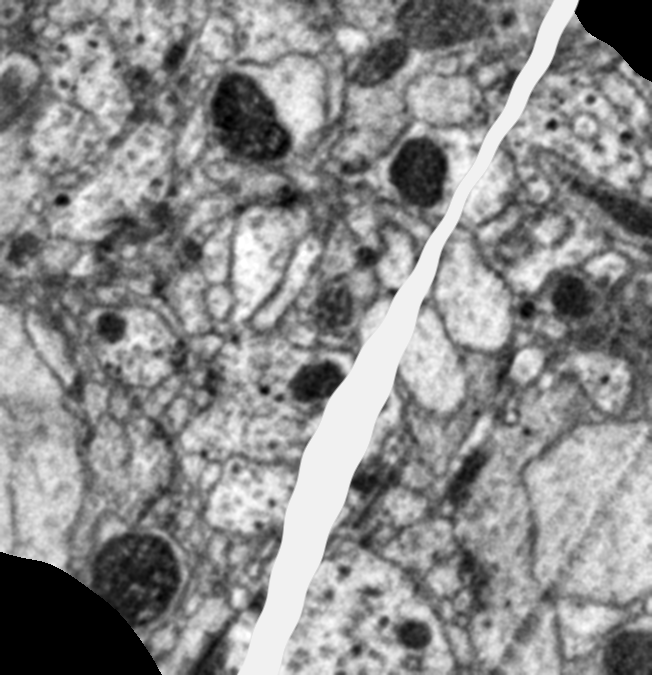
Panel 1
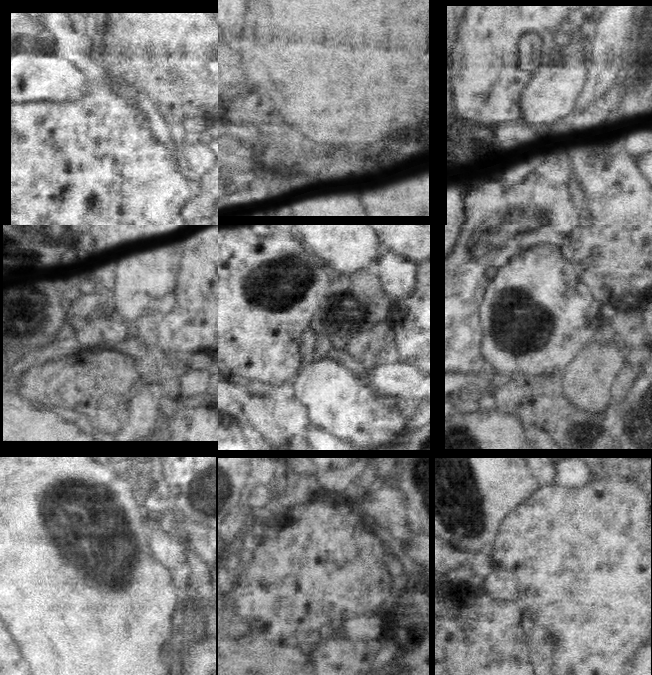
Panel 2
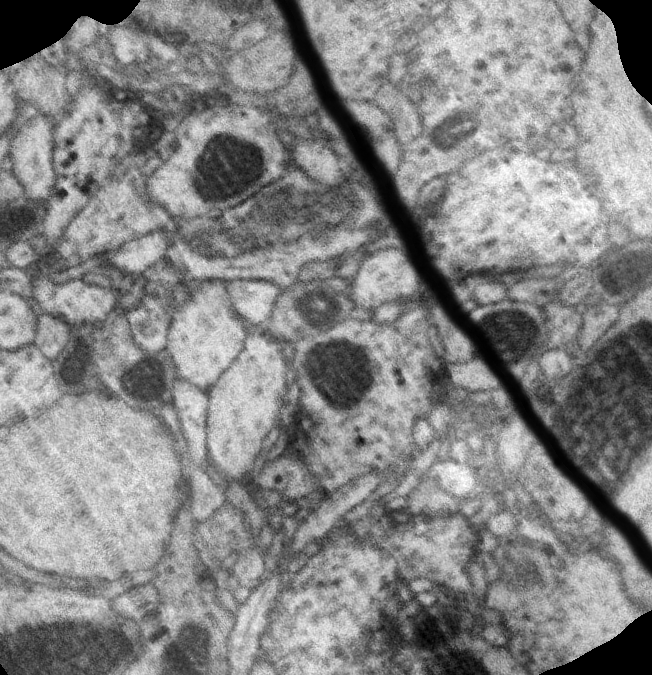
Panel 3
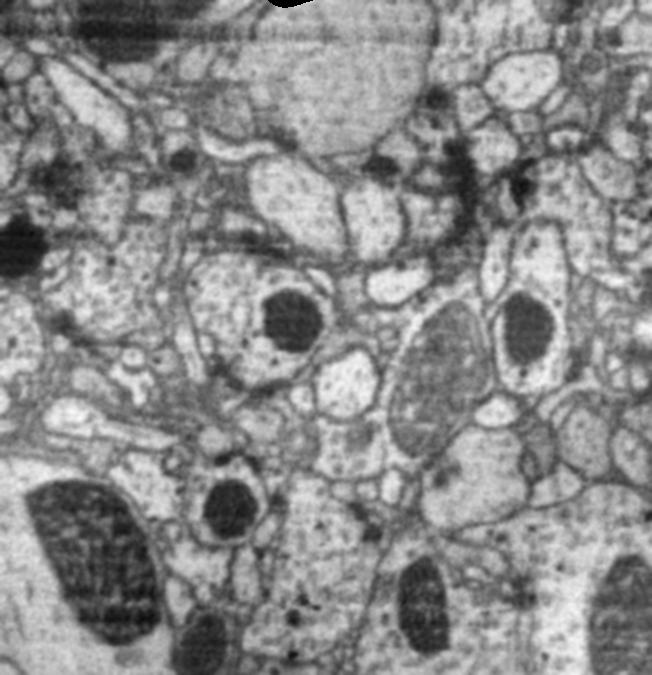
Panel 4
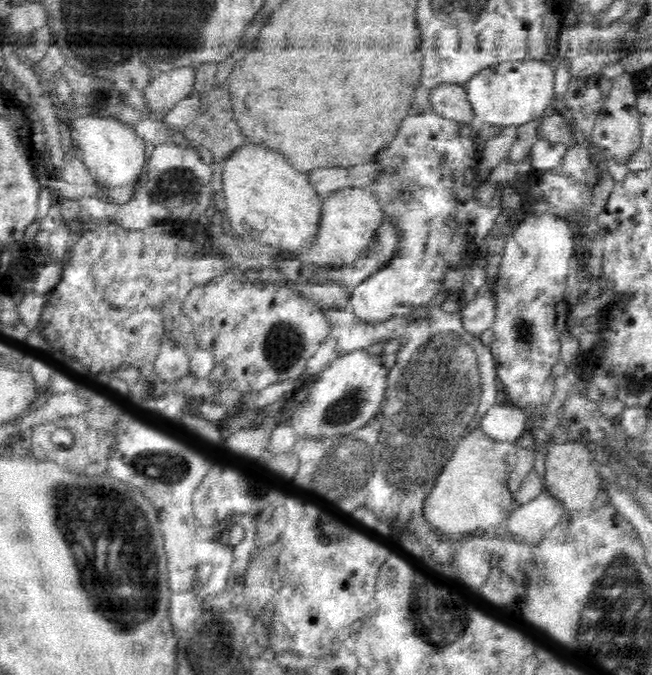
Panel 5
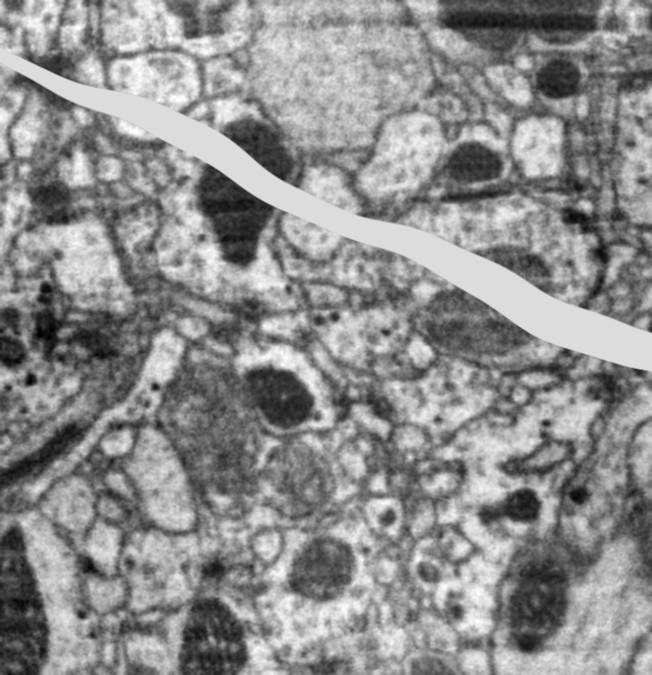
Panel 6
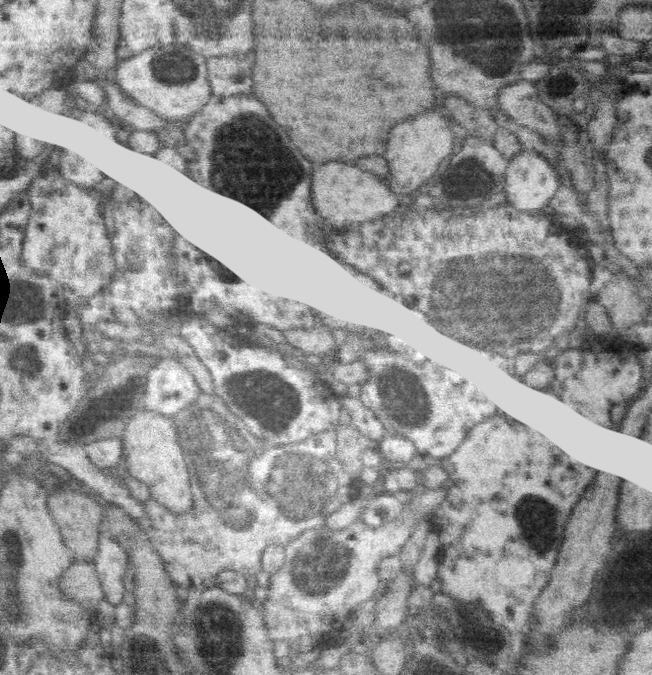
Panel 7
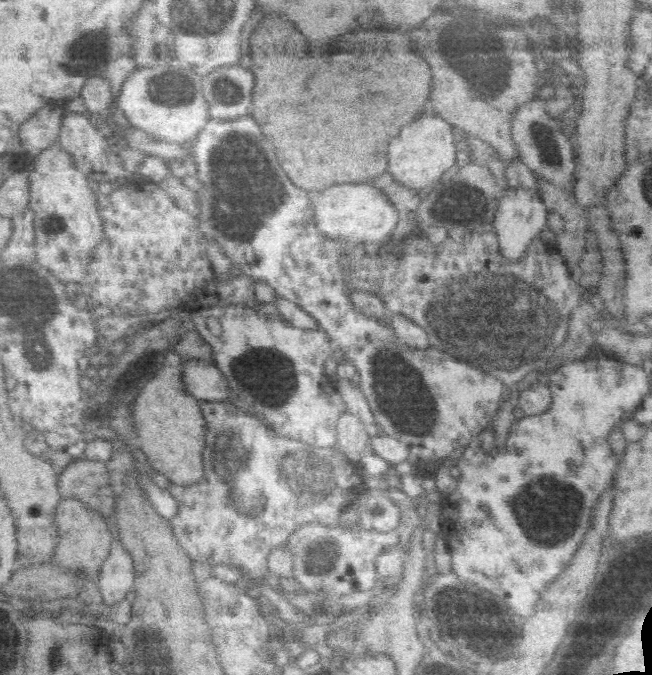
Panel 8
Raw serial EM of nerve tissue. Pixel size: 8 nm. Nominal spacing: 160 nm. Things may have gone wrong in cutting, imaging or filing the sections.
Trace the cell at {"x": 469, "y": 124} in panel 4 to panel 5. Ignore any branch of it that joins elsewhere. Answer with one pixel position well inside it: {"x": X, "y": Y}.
{"x": 450, "y": 101}

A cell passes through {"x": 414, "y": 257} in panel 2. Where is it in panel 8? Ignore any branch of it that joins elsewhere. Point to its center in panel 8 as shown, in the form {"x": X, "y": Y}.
{"x": 351, "y": 213}

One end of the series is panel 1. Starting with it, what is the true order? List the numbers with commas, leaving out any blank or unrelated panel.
1, 2, 3, 4, 5, 6, 7, 8

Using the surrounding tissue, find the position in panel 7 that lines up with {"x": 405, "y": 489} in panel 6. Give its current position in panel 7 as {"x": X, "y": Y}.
{"x": 406, "y": 484}

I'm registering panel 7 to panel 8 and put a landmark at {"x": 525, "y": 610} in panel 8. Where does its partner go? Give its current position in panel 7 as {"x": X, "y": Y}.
{"x": 518, "y": 623}

